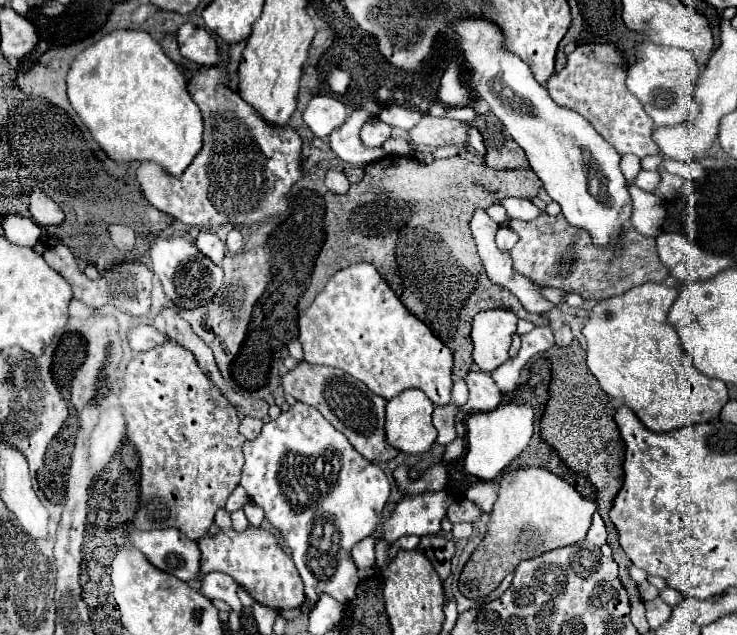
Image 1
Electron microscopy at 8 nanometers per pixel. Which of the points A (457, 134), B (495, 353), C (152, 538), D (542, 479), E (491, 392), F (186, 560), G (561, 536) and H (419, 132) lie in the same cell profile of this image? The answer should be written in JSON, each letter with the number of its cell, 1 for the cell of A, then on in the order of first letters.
{"A":1,"B":2,"C":3,"D":4,"E":5,"F":3,"G":4,"H":1}

